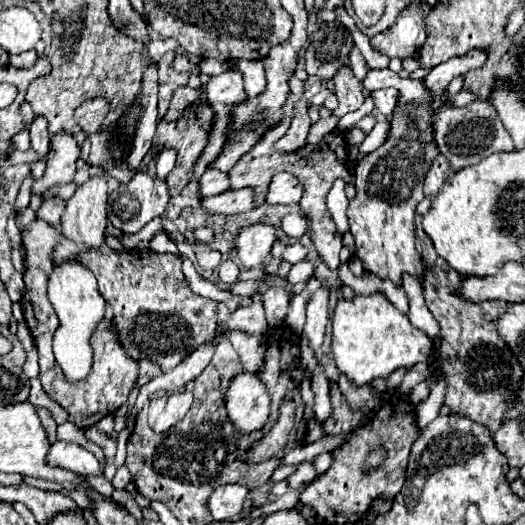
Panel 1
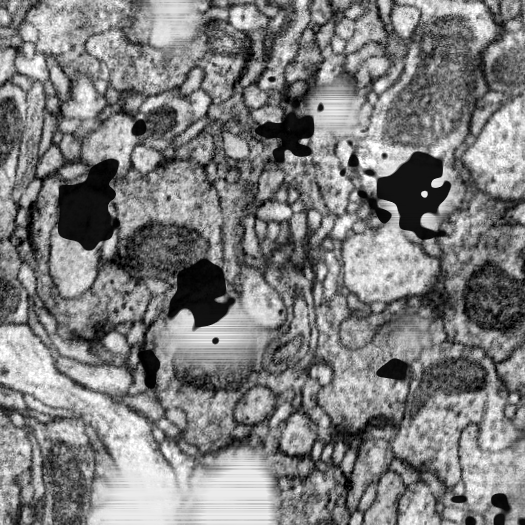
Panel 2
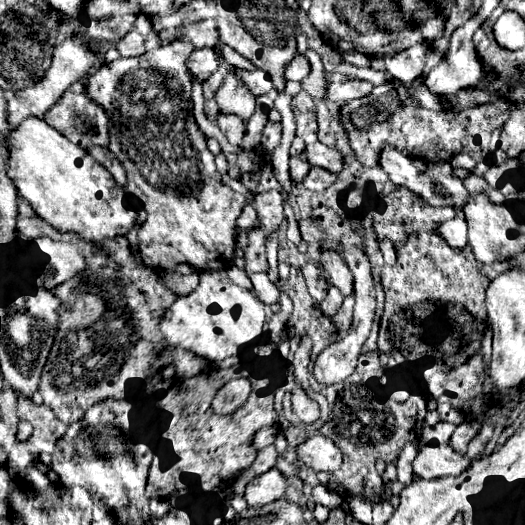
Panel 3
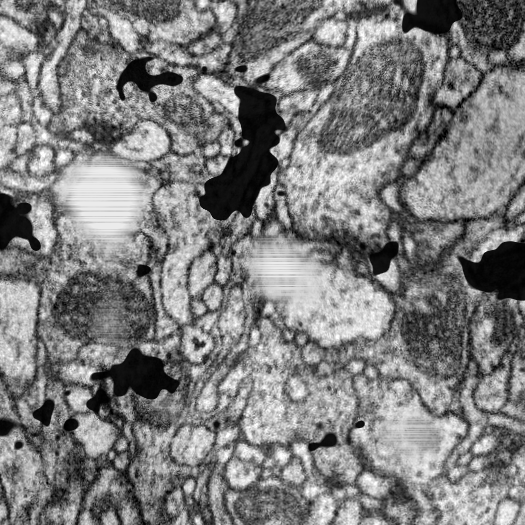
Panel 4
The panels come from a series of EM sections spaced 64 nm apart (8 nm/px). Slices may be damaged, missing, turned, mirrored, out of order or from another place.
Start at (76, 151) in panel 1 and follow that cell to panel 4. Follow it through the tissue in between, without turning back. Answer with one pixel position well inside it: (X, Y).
(42, 156)

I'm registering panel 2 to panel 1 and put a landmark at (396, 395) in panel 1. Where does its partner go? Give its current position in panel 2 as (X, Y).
(400, 320)

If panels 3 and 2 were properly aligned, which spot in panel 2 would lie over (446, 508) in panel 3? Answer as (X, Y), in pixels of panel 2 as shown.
(101, 420)

